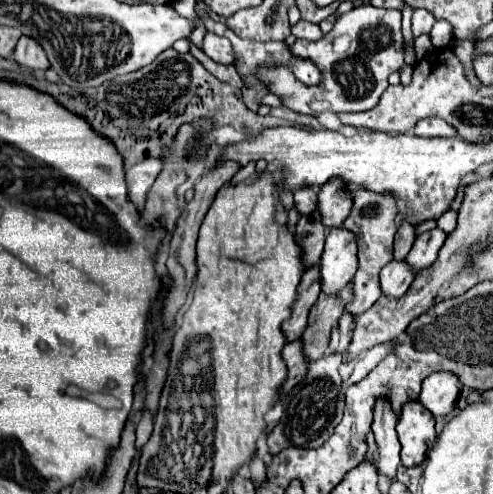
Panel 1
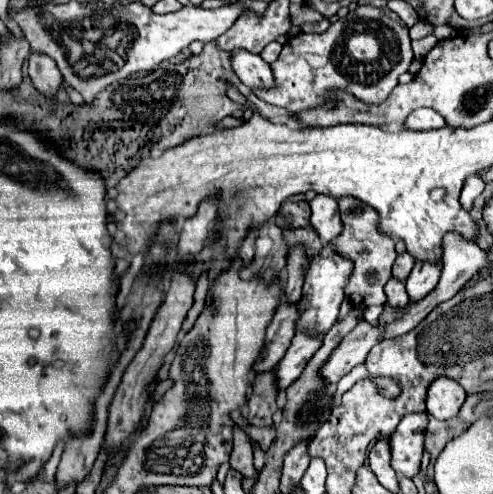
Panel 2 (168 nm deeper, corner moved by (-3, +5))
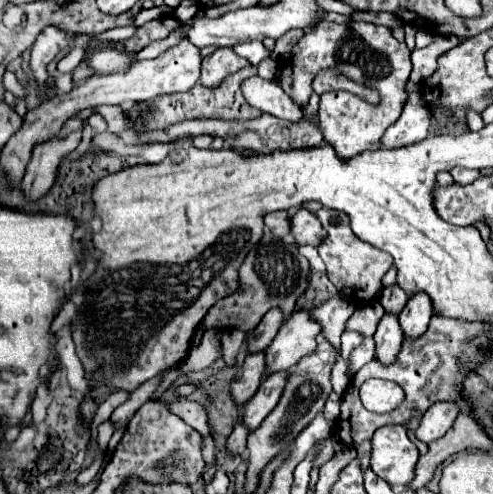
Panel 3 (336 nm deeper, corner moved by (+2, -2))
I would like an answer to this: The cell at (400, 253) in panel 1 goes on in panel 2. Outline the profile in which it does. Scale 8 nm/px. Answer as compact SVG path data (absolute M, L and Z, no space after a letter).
M403 252L401 256L397 256L397 260L395 260L395 264L393 264L393 276L397 278L397 280L407 280L407 274L411 272L411 268L413 268L413 264L415 264L415 260L407 254L407 252Z

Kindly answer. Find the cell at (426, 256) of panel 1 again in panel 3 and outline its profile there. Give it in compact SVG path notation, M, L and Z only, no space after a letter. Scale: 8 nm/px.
M418 291L418 295L410 295L406 307L400 313L402 331L406 337L418 337L426 331L428 321L432 317L432 301L426 291Z

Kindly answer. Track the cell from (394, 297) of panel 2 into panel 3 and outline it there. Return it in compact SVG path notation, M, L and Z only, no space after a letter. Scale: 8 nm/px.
M386 313L380 323L378 329L374 333L374 339L378 343L378 355L376 359L380 359L382 363L392 363L394 355L398 355L398 347L404 339L402 327L398 323L398 315L396 313Z

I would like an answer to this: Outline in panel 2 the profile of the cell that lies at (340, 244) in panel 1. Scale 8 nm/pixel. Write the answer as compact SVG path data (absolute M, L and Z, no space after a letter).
M325 246L321 250L319 256L315 256L315 260L311 262L307 276L305 276L305 284L303 284L303 298L299 302L299 318L295 322L295 330L297 332L307 332L309 336L323 336L335 322L337 322L337 314L339 314L339 306L345 298L343 288L349 280L349 272L351 272L351 262L339 254L335 254L329 246Z

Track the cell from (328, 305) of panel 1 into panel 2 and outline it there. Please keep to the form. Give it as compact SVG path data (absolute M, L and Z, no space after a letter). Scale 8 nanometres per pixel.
M305 332L295 334L291 346L287 348L285 356L279 360L275 368L275 382L279 392L287 390L295 382L295 378L301 376L303 368L307 366L307 360L311 360L311 356L319 350L319 346L321 346L321 338L307 336Z

